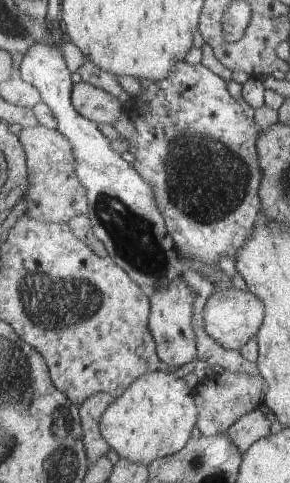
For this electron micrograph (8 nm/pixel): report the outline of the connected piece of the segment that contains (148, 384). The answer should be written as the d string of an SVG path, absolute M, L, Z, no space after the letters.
M174 372L142 375L105 412L100 425L102 436L120 458L136 464L150 465L156 459L175 455L190 440L200 418L193 390Z

